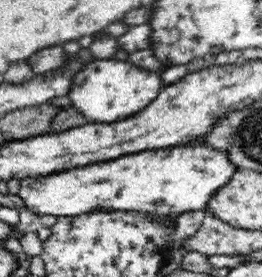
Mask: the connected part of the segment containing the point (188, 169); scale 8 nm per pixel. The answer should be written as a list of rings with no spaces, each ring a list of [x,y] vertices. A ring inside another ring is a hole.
[[[207,143],[200,146],[178,145],[121,156],[107,162],[70,169],[55,175],[24,179],[19,197],[39,216],[76,216],[104,206],[117,211],[136,211],[171,216],[195,210],[207,210],[208,201],[228,184],[239,166],[232,164],[226,152],[218,152]]]

